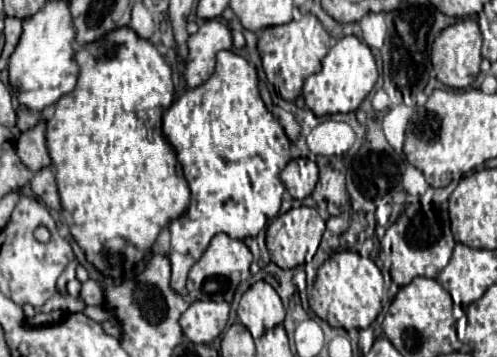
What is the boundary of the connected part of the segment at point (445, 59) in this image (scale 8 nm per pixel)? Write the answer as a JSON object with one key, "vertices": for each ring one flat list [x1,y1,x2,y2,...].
{"vertices":[[463,19,457,21,455,25,443,29,439,37,433,43,433,53,431,53,431,63,437,79,453,89,465,89,469,87,475,77,479,75,479,65,481,65,481,31,479,25,473,19]]}

